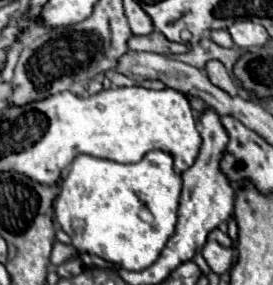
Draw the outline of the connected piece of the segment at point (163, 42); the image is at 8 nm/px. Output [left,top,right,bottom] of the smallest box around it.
[128,30,188,54]

